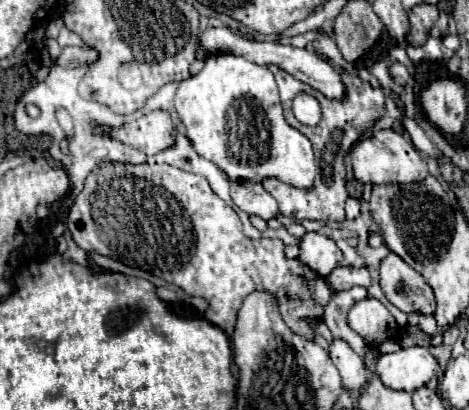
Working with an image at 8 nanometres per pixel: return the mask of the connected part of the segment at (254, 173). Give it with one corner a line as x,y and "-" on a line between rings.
211,54
197,76
191,76
179,84
175,110
187,130
187,138
193,142
193,148
203,158
217,164
229,178
261,182
267,176
275,176
287,184
295,184
297,188
311,188
315,178
311,142
307,136
287,124
275,78
267,66
259,66
235,54

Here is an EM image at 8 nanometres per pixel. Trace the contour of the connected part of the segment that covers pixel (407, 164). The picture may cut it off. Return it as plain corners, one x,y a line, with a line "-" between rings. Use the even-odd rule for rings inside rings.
379,130
373,138
359,140
351,150
351,162
355,178
363,184
409,184
409,182
423,182
427,172
427,162
401,134
393,130

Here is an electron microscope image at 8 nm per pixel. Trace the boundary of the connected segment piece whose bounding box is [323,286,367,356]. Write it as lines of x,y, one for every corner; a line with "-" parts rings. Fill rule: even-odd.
355,286
349,292
335,292
333,298
325,304
325,312
323,312
323,322
329,326
329,330
333,332
333,336
339,336
339,338
347,340
351,344
351,348
359,356
365,354
367,344
363,342
363,338
357,332
353,332
347,326
347,312
349,312
349,308
355,302
359,302
363,298
367,298
367,290
359,288
359,286

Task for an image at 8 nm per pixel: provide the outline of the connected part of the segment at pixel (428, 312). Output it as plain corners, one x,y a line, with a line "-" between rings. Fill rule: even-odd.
393,252
381,262
381,290
387,300
407,314
433,316
437,302
427,280

